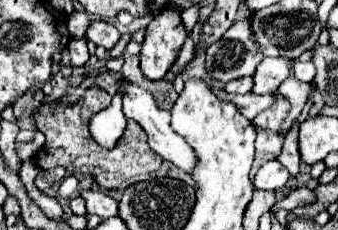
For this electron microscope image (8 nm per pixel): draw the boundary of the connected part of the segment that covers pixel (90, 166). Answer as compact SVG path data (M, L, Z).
M91 86L87 94L73 106L53 108L51 104L43 104L41 108L37 108L33 118L35 118L37 128L45 134L45 146L37 154L35 162L45 170L63 166L69 176L71 174L93 176L95 182L105 190L117 190L117 186L127 178L159 170L163 164L163 158L155 154L153 150L149 150L145 130L141 130L141 126L137 126L137 122L133 120L127 120L127 128L113 148L103 148L93 140L89 132L89 120L93 114L107 108L109 104L111 104L109 92L105 92L99 86Z

